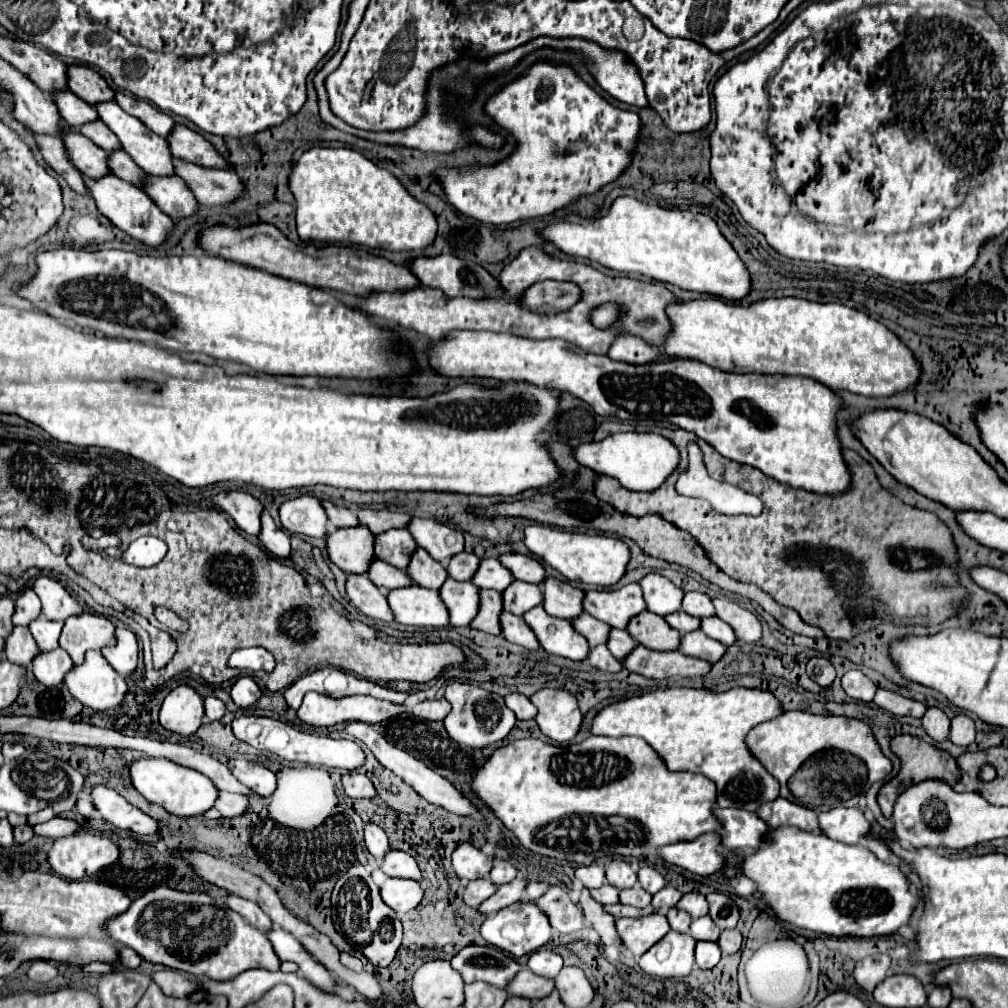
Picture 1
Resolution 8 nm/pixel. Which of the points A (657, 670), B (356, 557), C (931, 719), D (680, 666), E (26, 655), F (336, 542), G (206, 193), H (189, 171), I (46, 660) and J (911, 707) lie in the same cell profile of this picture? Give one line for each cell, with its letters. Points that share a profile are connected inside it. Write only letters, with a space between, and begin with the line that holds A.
A D
B F
C
E
G H
I
J

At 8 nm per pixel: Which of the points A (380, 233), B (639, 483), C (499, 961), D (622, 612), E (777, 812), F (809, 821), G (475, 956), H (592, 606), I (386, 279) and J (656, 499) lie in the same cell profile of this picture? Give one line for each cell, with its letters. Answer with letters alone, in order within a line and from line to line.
A
B
C G
D H
E F
I
J

